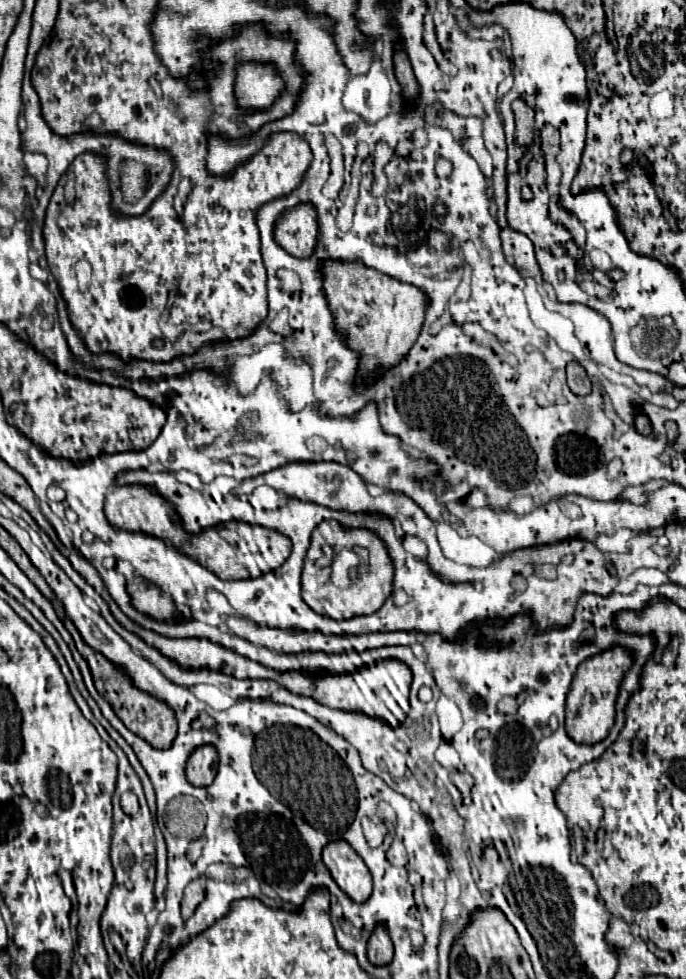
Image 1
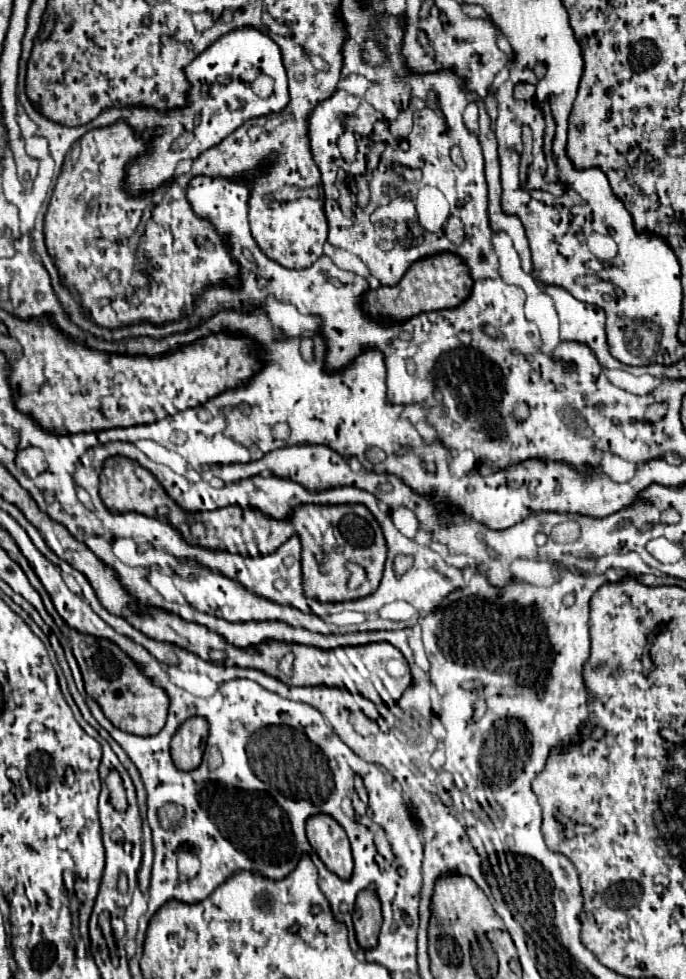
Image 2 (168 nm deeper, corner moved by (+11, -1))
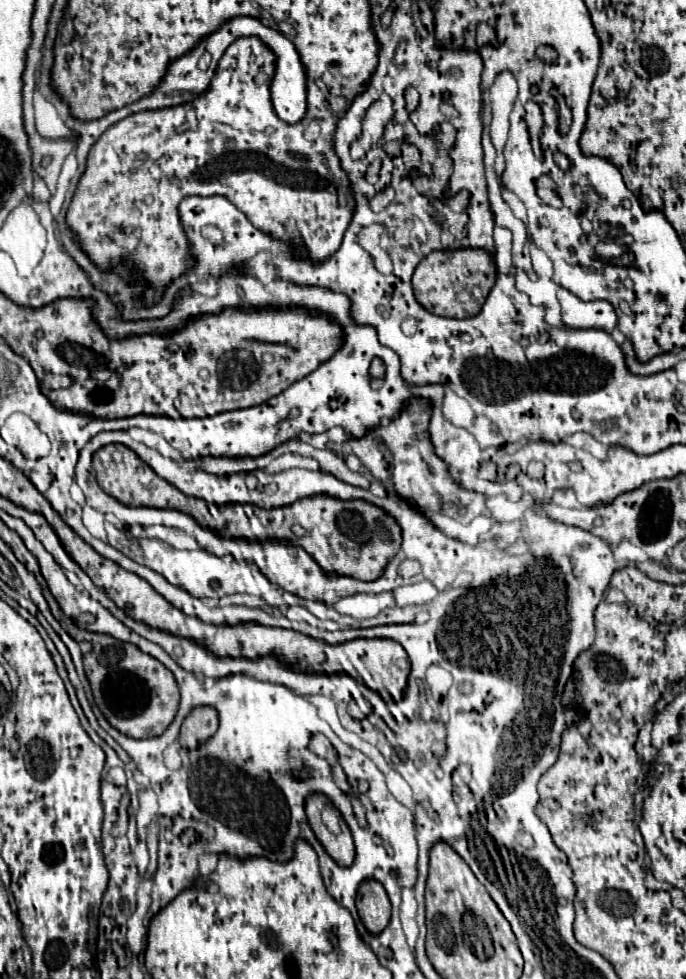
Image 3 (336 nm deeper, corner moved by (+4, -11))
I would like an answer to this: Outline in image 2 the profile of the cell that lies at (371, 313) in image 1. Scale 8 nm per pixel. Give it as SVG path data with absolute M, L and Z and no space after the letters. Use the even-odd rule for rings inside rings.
M437 253L415 261L403 279L395 287L379 287L365 295L365 309L373 315L385 315L397 321L405 321L423 311L437 311L437 309L453 309L459 307L471 295L473 279L461 257L455 253Z

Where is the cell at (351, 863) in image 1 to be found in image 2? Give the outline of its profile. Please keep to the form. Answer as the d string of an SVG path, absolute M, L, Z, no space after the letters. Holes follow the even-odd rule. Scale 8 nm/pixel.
M317 813L307 819L307 839L321 861L337 873L349 879L353 873L353 857L345 829L329 815Z

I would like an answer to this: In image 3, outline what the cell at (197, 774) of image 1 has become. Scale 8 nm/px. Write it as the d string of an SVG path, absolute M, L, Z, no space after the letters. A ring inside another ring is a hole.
M196 707L182 723L180 745L184 749L198 749L218 731L218 715L212 707Z

